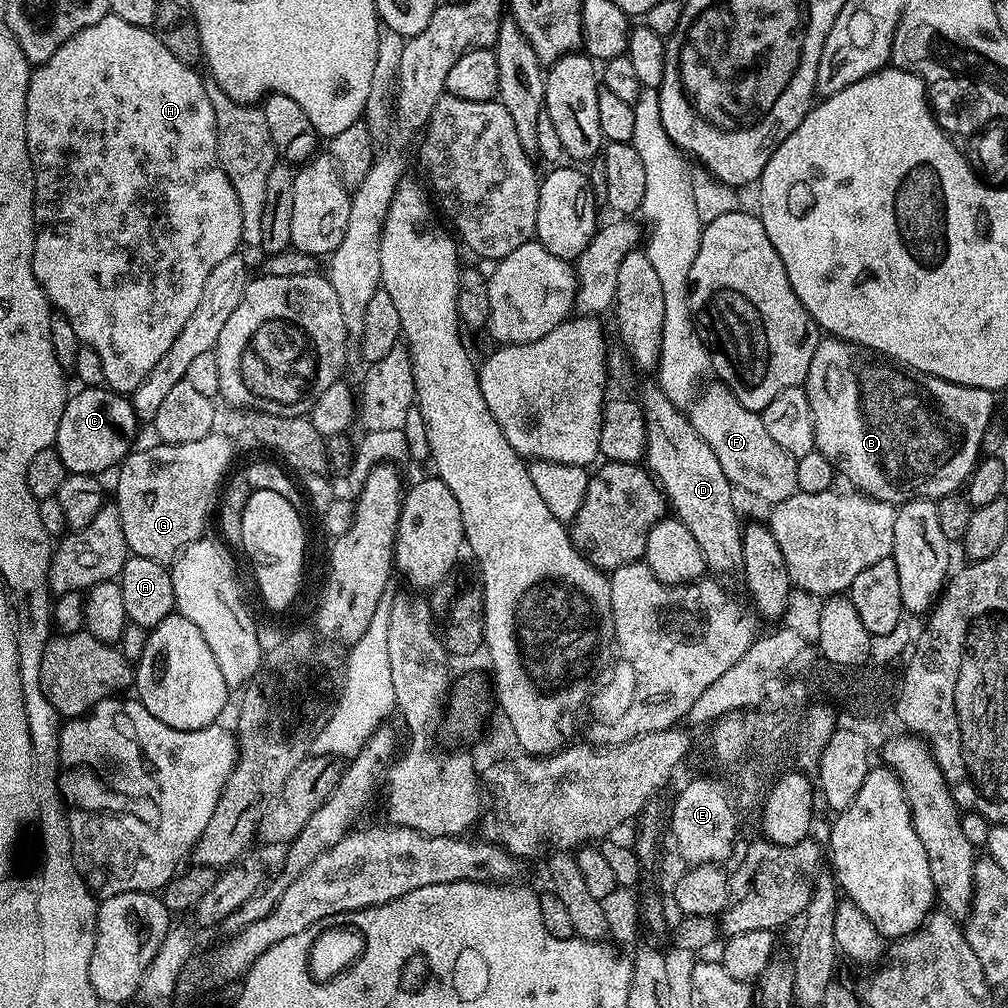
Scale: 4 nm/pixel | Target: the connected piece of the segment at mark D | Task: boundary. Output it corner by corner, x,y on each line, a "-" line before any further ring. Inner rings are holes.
653,386
645,390
641,396
638,396
638,403
644,410
644,421
646,422
646,446
644,447
644,460
649,472
656,478
662,491
664,491
664,499
667,507
674,511
675,519
681,520
686,526
686,530
690,530
690,534
694,534
694,542
698,542
698,550
702,550
704,555
704,563
709,569
712,568
716,572
732,572
742,569
742,520
736,517
736,508
732,505
732,492
734,493
733,484
726,478
726,474
722,474
722,466
718,466
718,458
714,458
714,450
710,450
710,446
706,446
706,442
702,442
702,438
698,434
698,430
694,430
691,419
681,409
670,402
670,398
665,394
664,389
659,386

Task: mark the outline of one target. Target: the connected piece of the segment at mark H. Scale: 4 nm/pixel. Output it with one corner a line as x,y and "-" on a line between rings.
109,14
94,22
94,26
78,30
74,38
62,42
47,62
31,69
28,77
26,146
36,170
34,278
38,278
53,309
70,320
81,345
98,352
104,367
103,383
121,394
135,392
142,378
146,378
162,359
162,354
174,346
174,338
182,334
182,326
190,322
190,314
194,314
198,302
202,302
202,290
206,287
206,278
210,278
210,270
225,258
237,255
239,248
236,247
242,244
242,210
238,194
220,164
214,106
206,94
205,77
200,77
196,71
193,65
170,54
152,28
130,26
130,22
122,22
122,18

